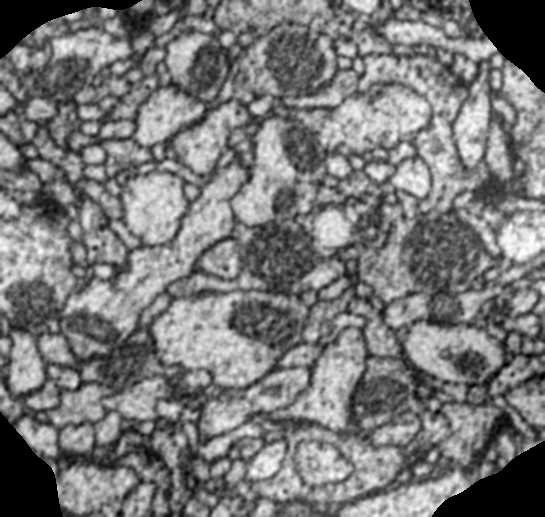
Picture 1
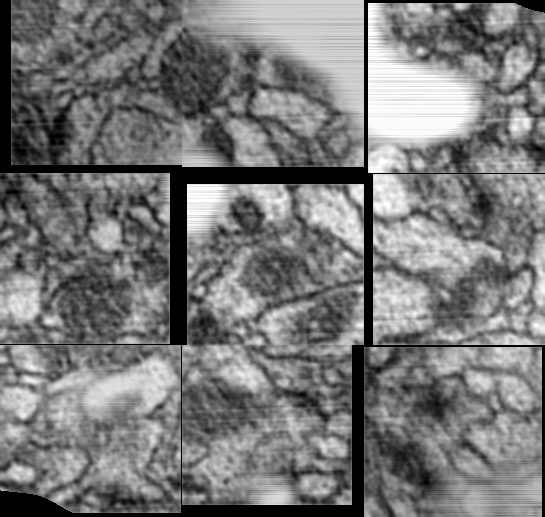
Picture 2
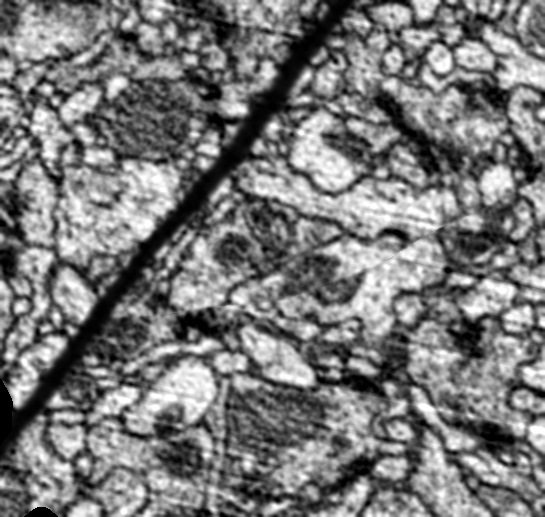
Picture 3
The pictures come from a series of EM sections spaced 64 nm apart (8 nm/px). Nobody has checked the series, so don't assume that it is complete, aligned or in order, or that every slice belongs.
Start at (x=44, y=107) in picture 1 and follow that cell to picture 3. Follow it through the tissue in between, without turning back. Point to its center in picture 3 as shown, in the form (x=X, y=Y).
(x=394, y=15)

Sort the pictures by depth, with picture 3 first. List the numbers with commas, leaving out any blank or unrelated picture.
3, 2, 1

